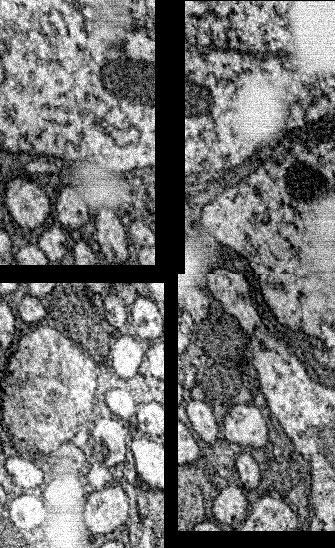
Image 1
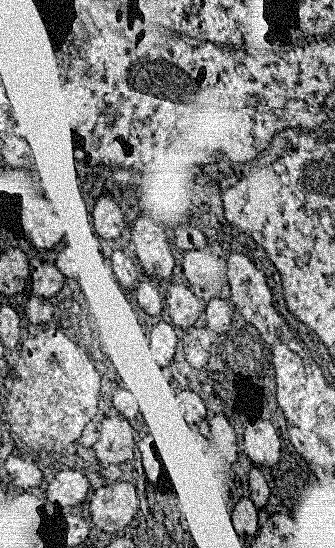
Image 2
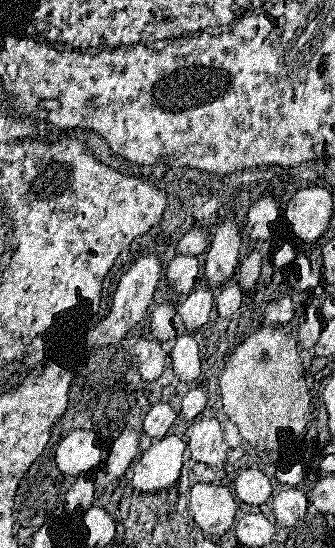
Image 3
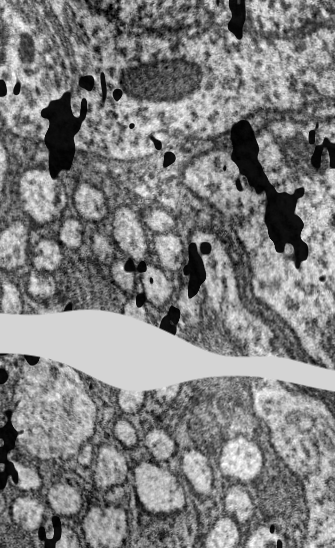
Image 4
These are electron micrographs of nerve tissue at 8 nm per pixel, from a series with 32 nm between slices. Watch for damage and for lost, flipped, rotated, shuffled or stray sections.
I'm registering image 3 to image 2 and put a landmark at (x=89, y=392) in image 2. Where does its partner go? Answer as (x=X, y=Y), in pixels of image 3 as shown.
(x=229, y=391)

